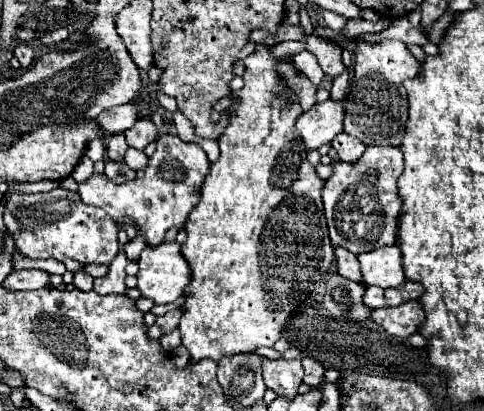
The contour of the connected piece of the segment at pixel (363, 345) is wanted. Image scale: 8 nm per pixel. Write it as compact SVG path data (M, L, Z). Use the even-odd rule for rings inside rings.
M255 45L255 51L243 61L243 87L211 107L211 121L217 123L219 117L227 113L229 125L217 139L221 155L203 181L201 203L195 205L195 211L191 211L185 225L187 241L181 245L181 253L189 261L193 277L185 289L185 313L179 323L183 345L189 349L191 361L195 363L203 357L219 361L221 355L235 355L239 351L251 353L261 345L273 347L277 339L287 339L291 347L301 351L301 357L311 357L325 369L343 373L345 367L347 371L357 373L409 379L443 395L447 385L445 375L429 363L425 349L413 347L407 339L387 335L373 321L355 323L347 319L331 319L317 303L321 295L311 293L315 283L327 275L335 259L331 241L327 239L327 223L323 219L321 189L325 181L317 175L315 165L307 161L307 149L297 137L295 121L303 115L303 109L295 91L291 91L279 73L279 61L289 61L293 65L293 55L277 59L267 45ZM293 197L305 197L307 207L295 209L291 205Z

